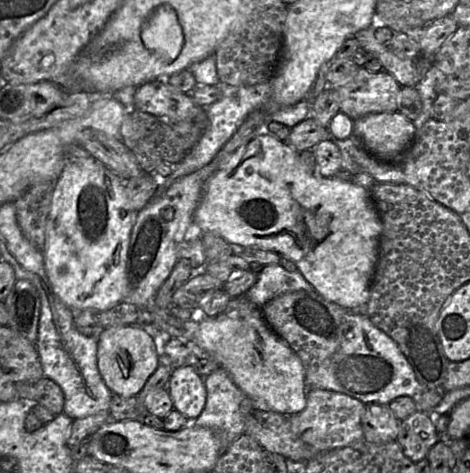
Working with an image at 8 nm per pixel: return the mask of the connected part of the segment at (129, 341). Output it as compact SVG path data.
M109 327L97 340L99 373L113 393L124 399L136 397L160 364L159 348L151 335L141 327Z

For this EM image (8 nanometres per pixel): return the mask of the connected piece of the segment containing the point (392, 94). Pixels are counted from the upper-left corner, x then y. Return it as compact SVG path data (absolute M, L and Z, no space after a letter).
M359 67L351 81L336 88L340 112L352 120L370 113L396 111L401 86L388 72L381 70L370 72L364 67Z

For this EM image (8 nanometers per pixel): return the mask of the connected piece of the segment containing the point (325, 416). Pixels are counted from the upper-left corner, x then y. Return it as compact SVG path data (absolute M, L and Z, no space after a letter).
M308 389L306 407L291 415L291 431L318 452L326 452L352 444L364 437L362 415L365 404L349 395L324 390Z

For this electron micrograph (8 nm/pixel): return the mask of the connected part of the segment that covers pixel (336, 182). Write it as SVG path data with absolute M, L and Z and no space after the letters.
M261 132L240 145L208 180L202 197L193 215L193 223L198 225L203 232L217 233L230 245L242 247L260 247L278 253L280 256L291 259L308 283L327 301L351 311L359 311L365 307L370 296L370 285L375 273L379 258L379 237L382 231L382 222L374 205L370 190L351 181L334 177L315 177L301 165L298 153L286 141Z

